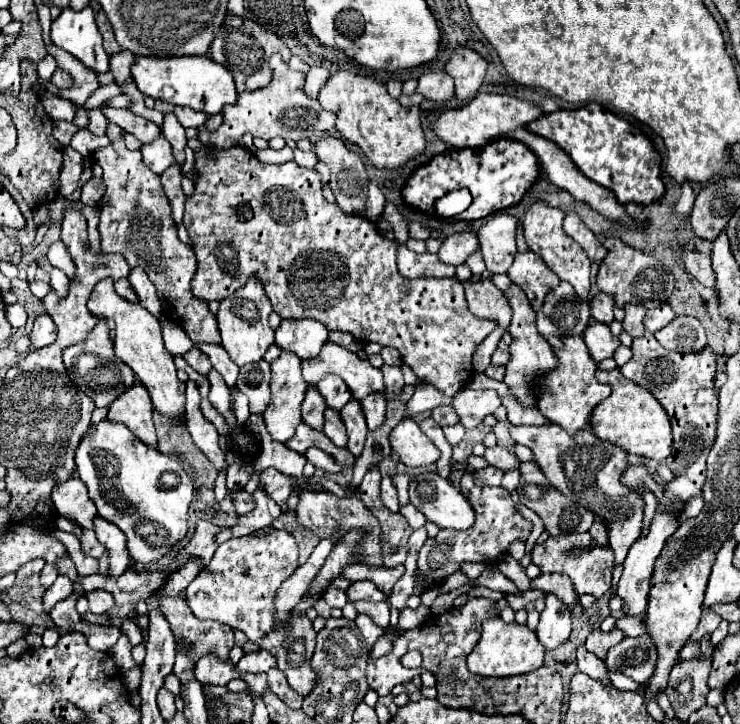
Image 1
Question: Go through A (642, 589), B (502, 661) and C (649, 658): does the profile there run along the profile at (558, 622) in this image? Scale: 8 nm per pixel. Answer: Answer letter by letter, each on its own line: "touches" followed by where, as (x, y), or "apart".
A: apart
B: touches (539, 640)
C: apart

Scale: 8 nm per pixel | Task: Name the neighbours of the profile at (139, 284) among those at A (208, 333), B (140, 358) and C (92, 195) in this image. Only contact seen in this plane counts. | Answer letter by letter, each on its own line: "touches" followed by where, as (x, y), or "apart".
A: touches (152, 284)
B: touches (147, 310)
C: apart

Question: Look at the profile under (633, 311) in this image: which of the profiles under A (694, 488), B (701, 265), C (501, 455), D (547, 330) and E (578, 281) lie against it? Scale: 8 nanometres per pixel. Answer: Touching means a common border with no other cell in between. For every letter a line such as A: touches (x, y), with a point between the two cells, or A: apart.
A: touches (641, 336)
B: apart
C: apart
D: apart
E: apart

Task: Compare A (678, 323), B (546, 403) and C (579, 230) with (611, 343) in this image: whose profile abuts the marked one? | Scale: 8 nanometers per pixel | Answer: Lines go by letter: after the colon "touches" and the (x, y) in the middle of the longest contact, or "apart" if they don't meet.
A: apart
B: touches (589, 350)
C: apart

